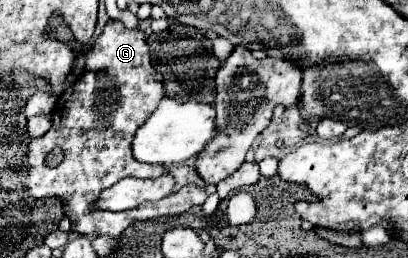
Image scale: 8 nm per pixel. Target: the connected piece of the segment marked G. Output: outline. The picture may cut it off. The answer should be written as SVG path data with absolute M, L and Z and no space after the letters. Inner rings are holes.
M120 20L110 22L86 56L84 76L60 94L52 112L52 128L44 136L32 138L28 144L24 192L36 200L58 196L64 204L64 214L72 222L72 232L84 236L120 236L136 220L178 216L208 198L204 188L186 184L174 192L172 198L140 204L128 212L106 212L98 208L96 200L102 190L114 182L126 176L157 178L165 171L160 165L138 162L132 154L136 130L150 118L164 96L162 74L154 70L144 38L140 30L130 30ZM54 146L62 148L64 160L60 166L52 168L46 166L44 158Z

